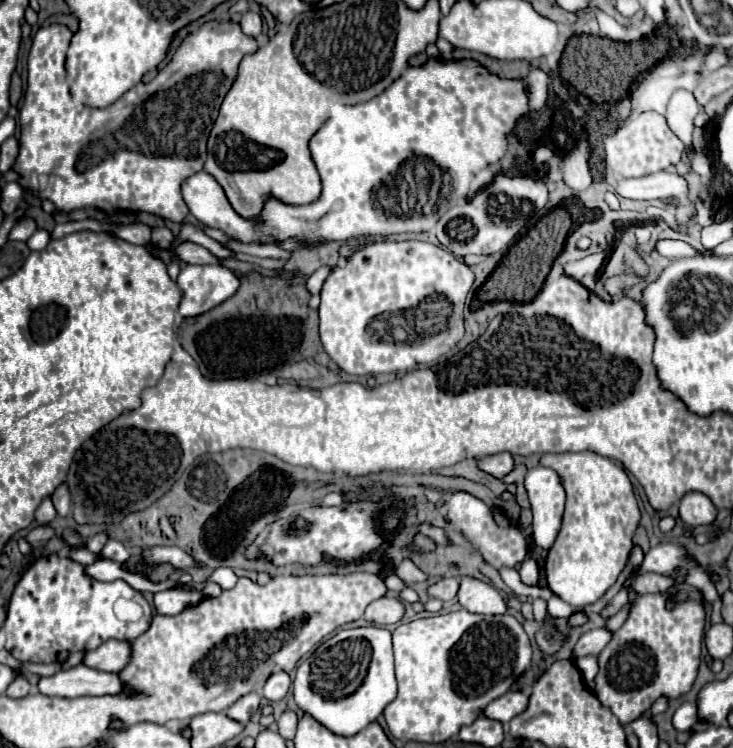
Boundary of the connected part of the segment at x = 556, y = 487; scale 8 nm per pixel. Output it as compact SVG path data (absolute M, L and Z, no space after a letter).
M543 466L525 474L525 488L533 510L533 542L549 550L561 528L565 490L557 472Z

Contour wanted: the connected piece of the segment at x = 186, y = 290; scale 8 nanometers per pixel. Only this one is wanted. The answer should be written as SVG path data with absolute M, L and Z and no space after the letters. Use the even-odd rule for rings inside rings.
M185 264L179 272L177 284L183 290L179 314L183 318L191 318L209 312L211 308L231 298L241 282L225 266Z

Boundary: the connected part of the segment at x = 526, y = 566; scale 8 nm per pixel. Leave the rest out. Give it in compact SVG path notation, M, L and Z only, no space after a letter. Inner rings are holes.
M527 558L521 566L519 566L519 576L521 576L521 582L527 584L527 586L535 586L537 580L539 580L539 568L537 568L537 562Z

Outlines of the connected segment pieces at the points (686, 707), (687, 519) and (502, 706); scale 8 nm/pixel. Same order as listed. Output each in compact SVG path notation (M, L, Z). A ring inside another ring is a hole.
M683 702L672 718L673 726L679 732L689 730L697 722L697 708L693 702Z
M689 492L681 500L679 516L687 526L705 526L713 524L713 520L717 518L717 508L705 494Z
M507 692L501 698L493 700L487 708L485 708L485 716L491 720L499 720L501 724L509 722L513 716L517 716L519 712L523 712L523 708L527 708L527 694L523 692Z

